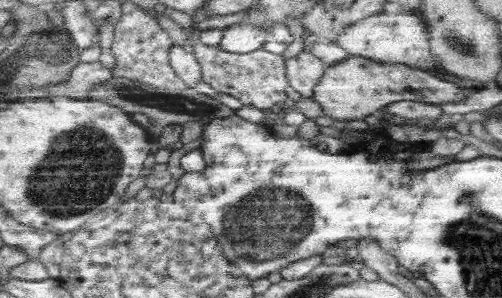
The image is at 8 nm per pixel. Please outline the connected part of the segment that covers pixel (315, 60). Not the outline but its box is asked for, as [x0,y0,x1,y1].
[285,51,327,98]

